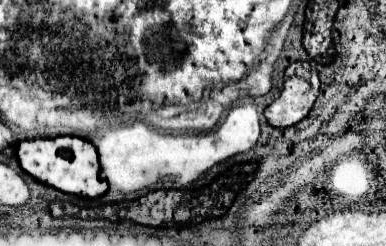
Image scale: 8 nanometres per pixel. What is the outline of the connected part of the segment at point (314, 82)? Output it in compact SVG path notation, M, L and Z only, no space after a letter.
M291 62L285 70L281 96L265 108L265 118L275 128L289 128L301 122L319 94L319 76L307 62Z

